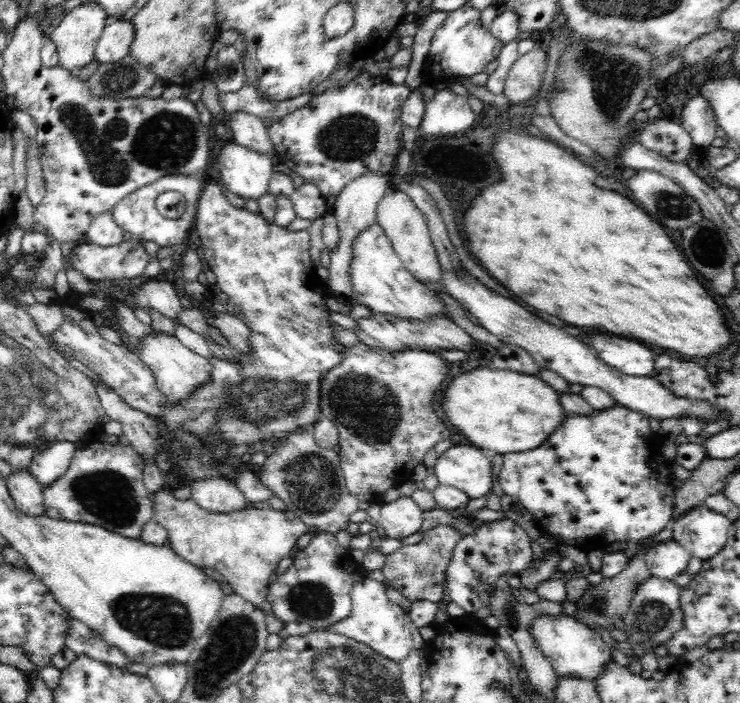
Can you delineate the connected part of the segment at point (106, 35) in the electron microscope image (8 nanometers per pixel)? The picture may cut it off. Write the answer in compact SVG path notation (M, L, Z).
M114 20L107 24L98 38L93 59L100 64L118 62L130 53L134 39L134 28L126 20Z

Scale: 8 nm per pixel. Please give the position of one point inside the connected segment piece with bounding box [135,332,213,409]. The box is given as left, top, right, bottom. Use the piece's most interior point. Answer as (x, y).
(178, 371)

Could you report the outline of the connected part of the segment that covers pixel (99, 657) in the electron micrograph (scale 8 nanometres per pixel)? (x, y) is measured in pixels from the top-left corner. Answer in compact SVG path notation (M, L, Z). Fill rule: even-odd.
M76 619L69 622L65 646L76 652L77 656L88 656L92 660L114 664L118 667L130 666L134 663L115 646L110 646L104 639L89 626Z

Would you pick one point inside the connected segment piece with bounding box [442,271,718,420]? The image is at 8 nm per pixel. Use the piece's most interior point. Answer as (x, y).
(551, 348)

